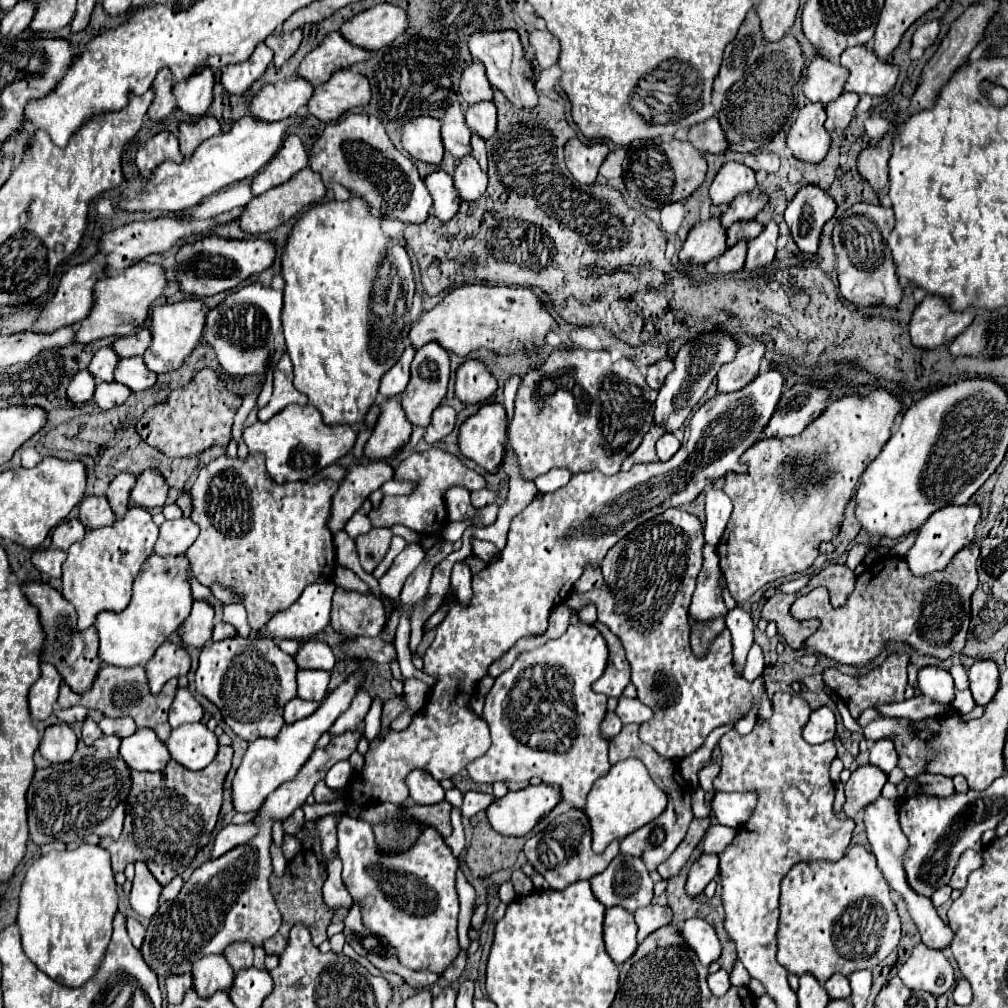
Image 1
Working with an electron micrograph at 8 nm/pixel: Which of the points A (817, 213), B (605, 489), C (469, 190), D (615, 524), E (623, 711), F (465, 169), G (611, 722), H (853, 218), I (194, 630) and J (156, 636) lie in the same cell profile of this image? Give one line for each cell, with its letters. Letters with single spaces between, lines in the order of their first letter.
A
B D
C F
E
G
H
I
J

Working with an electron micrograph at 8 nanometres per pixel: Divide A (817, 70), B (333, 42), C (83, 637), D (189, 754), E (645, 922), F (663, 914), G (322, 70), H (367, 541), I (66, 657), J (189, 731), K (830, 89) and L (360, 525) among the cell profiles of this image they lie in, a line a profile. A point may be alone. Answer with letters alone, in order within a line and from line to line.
A K
B G
C I
D J
E F
H
L

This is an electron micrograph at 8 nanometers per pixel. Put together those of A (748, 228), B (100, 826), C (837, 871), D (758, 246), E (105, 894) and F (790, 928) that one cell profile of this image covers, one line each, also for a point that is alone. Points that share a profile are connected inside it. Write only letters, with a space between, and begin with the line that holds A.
A
B
C F
D
E

